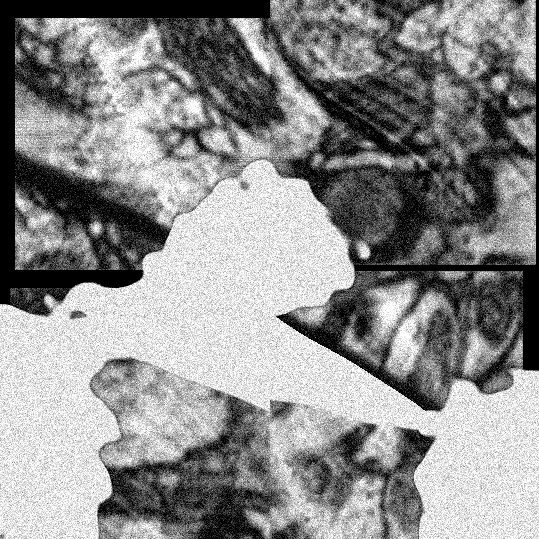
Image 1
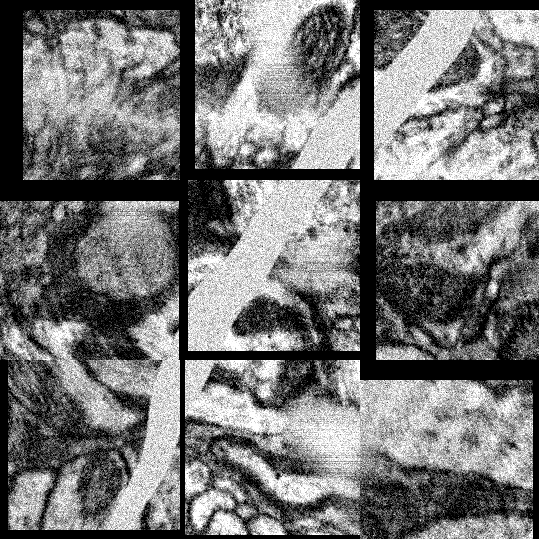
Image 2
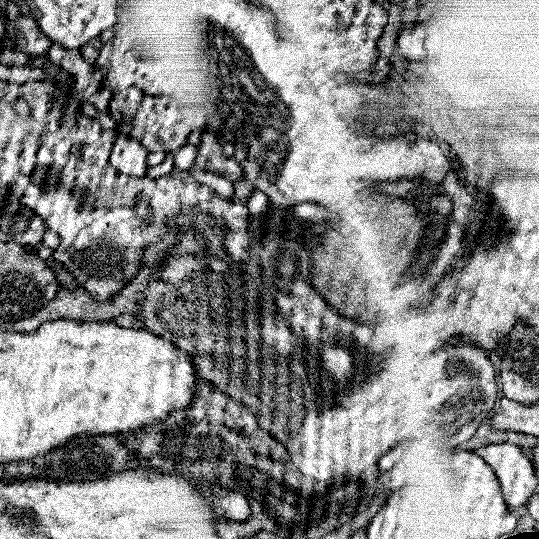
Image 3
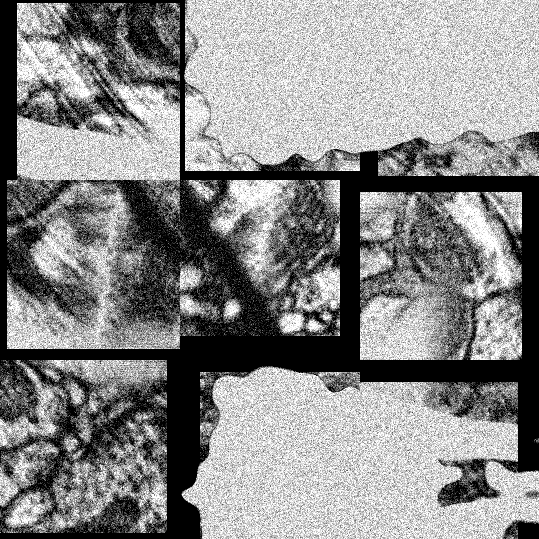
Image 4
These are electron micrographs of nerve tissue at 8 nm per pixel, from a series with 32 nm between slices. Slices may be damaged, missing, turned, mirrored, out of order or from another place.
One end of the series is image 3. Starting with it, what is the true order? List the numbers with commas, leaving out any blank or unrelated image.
3, 4, 1, 2

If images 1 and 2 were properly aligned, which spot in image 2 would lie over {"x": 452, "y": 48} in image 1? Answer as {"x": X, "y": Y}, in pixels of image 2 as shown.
{"x": 114, "y": 85}

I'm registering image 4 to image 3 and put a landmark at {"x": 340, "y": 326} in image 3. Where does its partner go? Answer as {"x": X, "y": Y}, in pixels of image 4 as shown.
{"x": 39, "y": 222}

